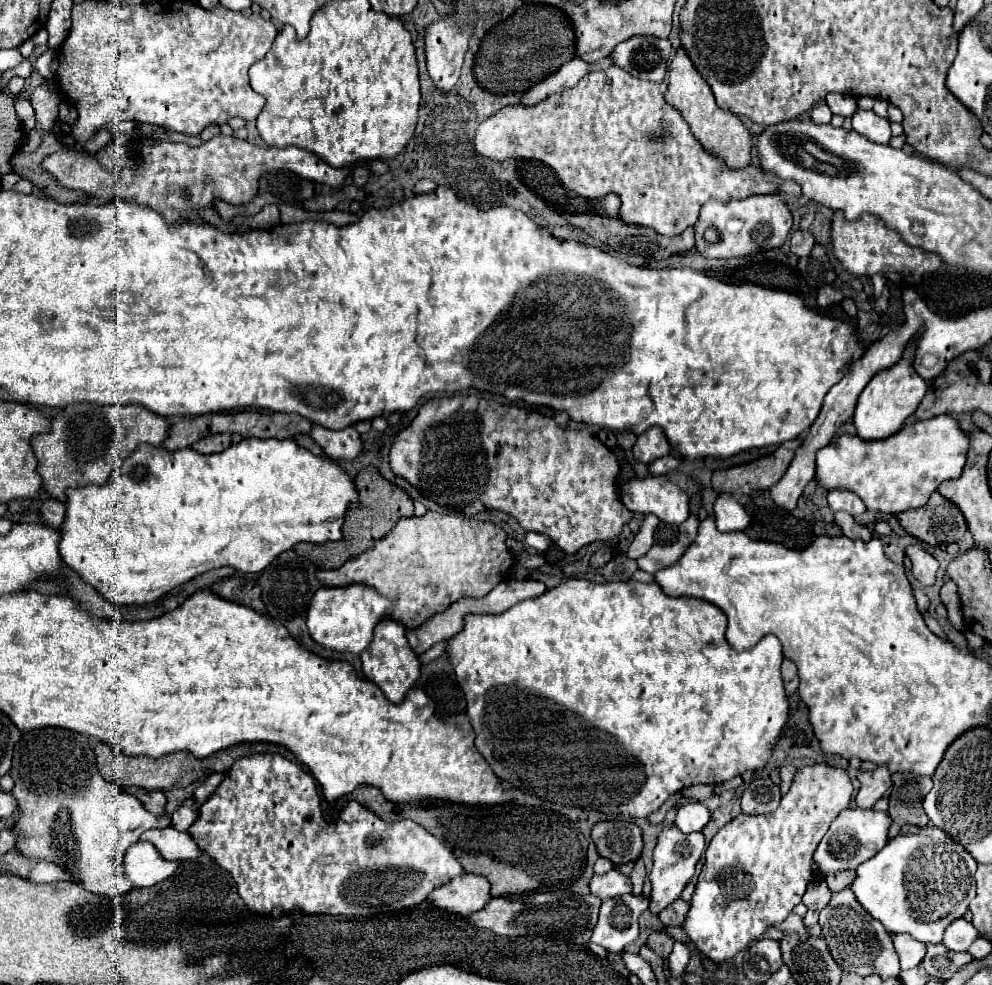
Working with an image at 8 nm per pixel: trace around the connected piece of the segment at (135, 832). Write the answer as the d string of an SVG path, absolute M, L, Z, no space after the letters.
M52 726L22 734L20 742L14 746L10 776L14 778L12 796L16 798L20 810L12 832L14 836L18 836L16 850L22 856L34 856L34 860L54 862L64 870L70 870L74 876L80 878L78 882L96 896L114 898L124 896L136 888L122 870L126 850L140 840L142 832L150 828L170 826L170 816L150 814L136 796L122 794L114 784L106 782L96 768L96 756L90 748L88 736Z

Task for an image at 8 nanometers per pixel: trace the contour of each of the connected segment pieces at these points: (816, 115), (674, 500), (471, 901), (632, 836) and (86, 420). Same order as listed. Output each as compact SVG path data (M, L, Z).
M818 104L818 106L812 108L810 120L820 122L820 124L826 124L826 122L830 122L830 118L832 118L832 112L830 112L830 108L826 104Z
M650 476L644 480L632 478L620 482L618 490L622 492L622 502L630 512L652 512L662 522L676 526L690 516L688 496L666 476Z
M460 874L446 882L446 886L434 888L428 894L428 904L450 914L468 916L472 912L482 910L490 902L490 884L486 878L476 874Z
M608 820L592 828L592 840L598 854L608 858L614 866L636 862L642 854L642 830L634 822Z
M74 402L52 416L52 428L46 434L36 434L30 444L38 458L38 474L44 490L66 502L66 488L82 488L86 484L106 482L140 444L160 446L168 436L166 418L146 410L144 406L98 406L90 402Z

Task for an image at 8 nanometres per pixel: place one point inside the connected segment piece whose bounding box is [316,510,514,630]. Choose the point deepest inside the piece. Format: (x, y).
(428, 563)

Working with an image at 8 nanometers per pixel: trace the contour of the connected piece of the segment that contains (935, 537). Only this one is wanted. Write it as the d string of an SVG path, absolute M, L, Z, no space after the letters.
M934 492L922 508L906 510L896 518L908 534L930 546L960 542L960 538L968 532L966 520L958 506L946 500L940 492Z

